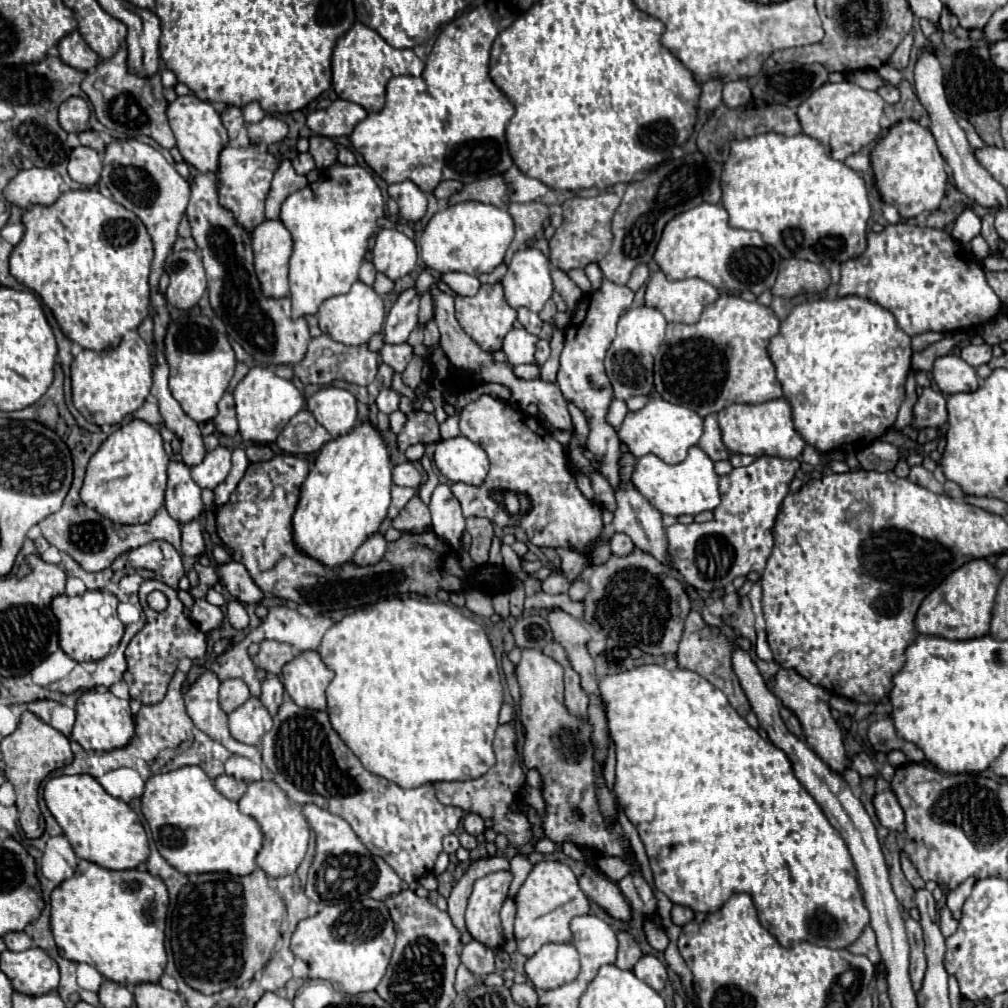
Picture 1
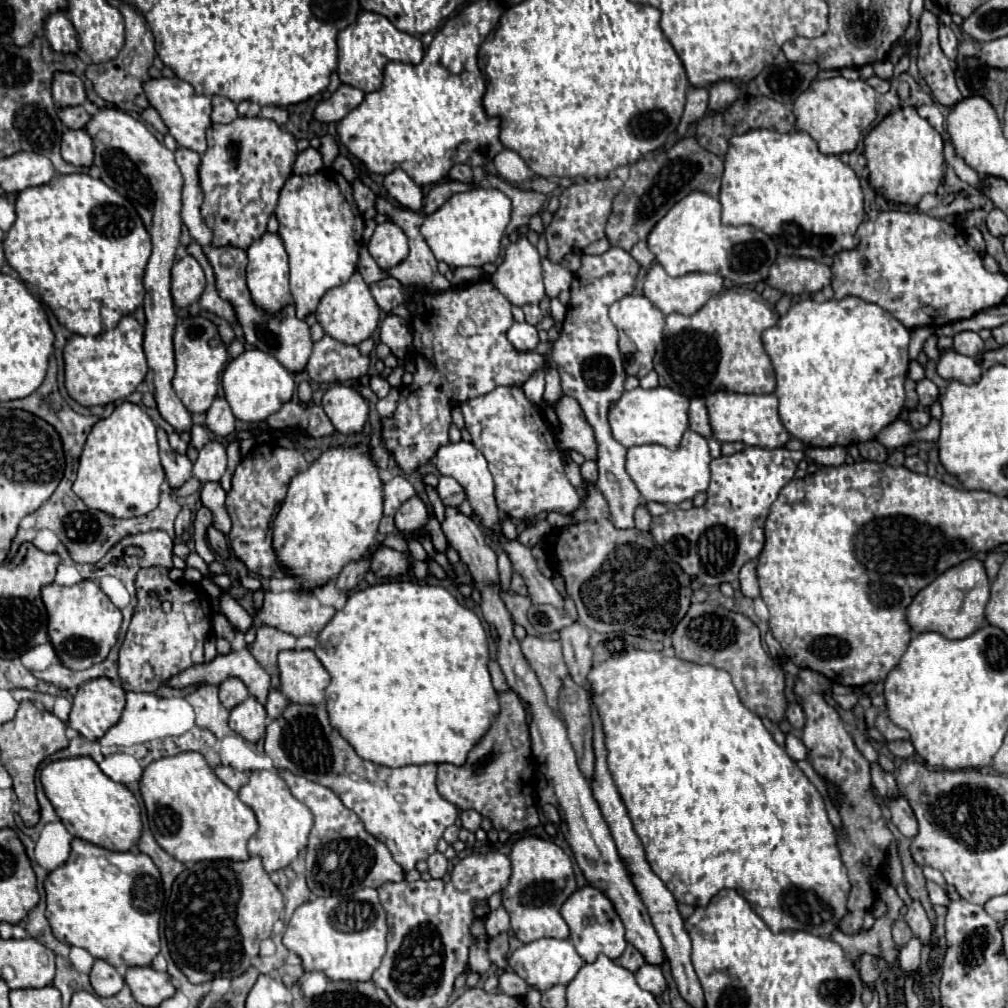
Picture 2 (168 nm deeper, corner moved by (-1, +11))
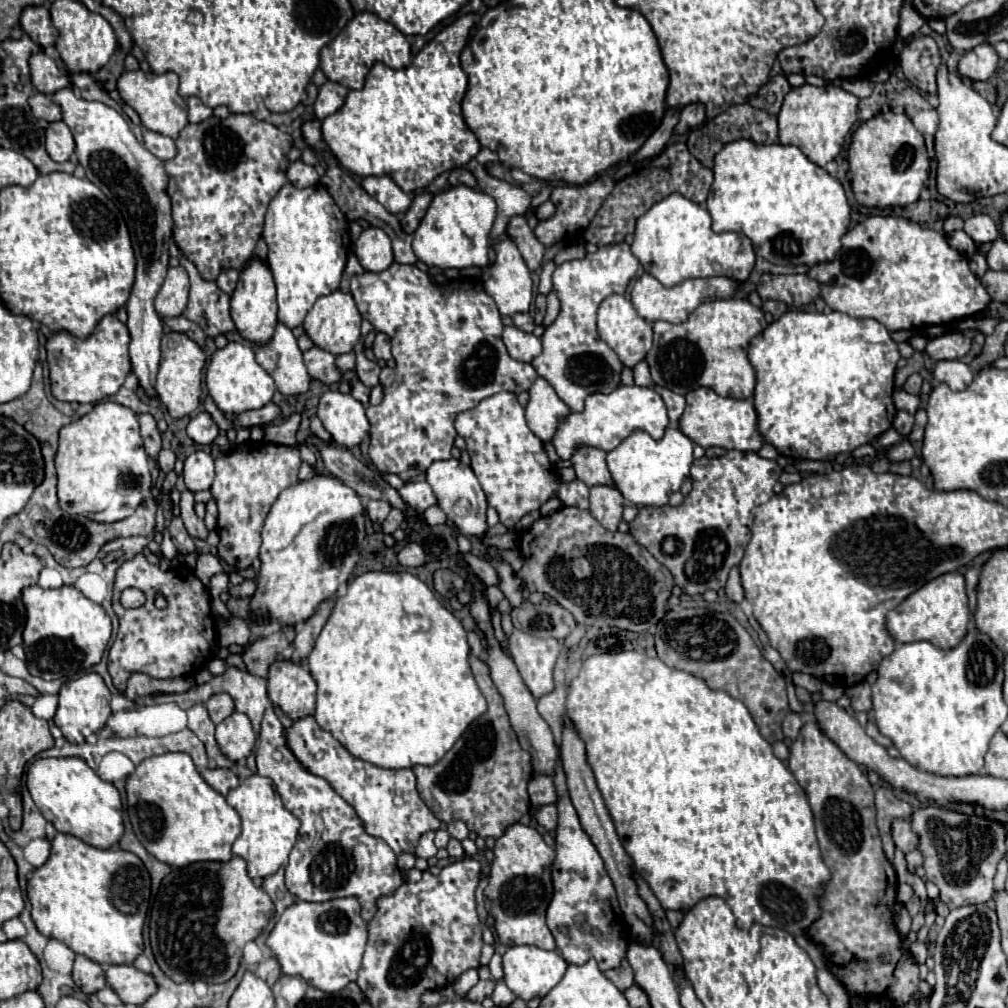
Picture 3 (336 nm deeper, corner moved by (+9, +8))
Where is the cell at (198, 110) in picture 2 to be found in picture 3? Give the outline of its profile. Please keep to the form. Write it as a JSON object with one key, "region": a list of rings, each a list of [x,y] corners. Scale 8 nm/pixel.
{"region":[[[127,70],[117,80],[117,92],[129,104],[141,118],[141,124],[153,132],[165,134],[169,138],[177,138],[179,132],[187,124],[187,104],[177,92],[179,78],[175,72],[155,74],[155,72],[143,72],[143,70]]]}

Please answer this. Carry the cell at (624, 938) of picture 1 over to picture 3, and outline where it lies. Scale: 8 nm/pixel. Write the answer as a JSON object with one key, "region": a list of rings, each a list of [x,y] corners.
{"region":[[[623,960],[619,968],[607,970],[605,976],[609,976],[609,980],[613,980],[613,984],[617,984],[617,988],[621,988],[621,992],[625,992],[627,988],[633,986],[633,970],[627,960]]]}

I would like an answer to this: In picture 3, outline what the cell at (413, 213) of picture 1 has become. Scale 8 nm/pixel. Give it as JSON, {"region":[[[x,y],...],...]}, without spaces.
{"region":[[[367,176],[359,184],[361,188],[365,188],[365,192],[369,192],[369,196],[377,198],[377,202],[383,204],[395,216],[405,214],[411,204],[409,194],[405,194],[389,176],[381,176],[381,178]]]}

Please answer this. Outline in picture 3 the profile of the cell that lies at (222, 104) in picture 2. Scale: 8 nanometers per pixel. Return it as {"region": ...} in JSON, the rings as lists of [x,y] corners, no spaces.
{"region":[[[187,98],[187,118],[189,122],[203,122],[213,114],[209,106],[205,106],[199,98]]]}

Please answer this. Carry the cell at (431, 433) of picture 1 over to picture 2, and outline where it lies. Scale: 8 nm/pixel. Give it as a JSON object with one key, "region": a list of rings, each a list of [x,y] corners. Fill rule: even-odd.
{"region":[[[389,277],[373,283],[371,293],[383,311],[389,313],[399,303],[405,303],[419,321],[413,325],[417,365],[413,383],[399,387],[401,397],[397,411],[391,419],[383,419],[385,445],[403,471],[413,471],[419,465],[425,465],[441,445],[449,443],[451,409],[455,405],[485,395],[499,385],[521,387],[533,371],[545,367],[543,355],[527,353],[527,361],[523,361],[507,341],[507,329],[513,323],[511,303],[491,281],[453,287],[439,295],[419,291],[407,299],[405,291],[401,291],[401,283]],[[429,307],[433,309],[429,311]]]}

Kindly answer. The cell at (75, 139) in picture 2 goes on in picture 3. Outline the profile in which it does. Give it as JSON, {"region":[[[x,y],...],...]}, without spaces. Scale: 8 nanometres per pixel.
{"region":[[[51,122],[45,130],[47,152],[55,162],[65,162],[75,150],[75,140],[65,122]]]}

